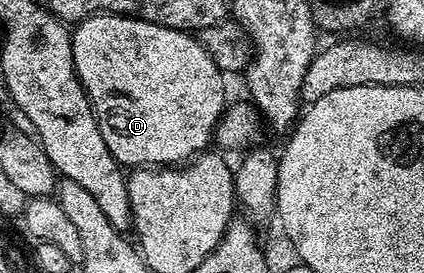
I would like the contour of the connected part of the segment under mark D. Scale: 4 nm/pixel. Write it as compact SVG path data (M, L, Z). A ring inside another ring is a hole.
M93 16L80 22L73 29L70 41L72 42L75 72L94 108L94 117L98 123L100 134L108 146L108 150L119 164L129 166L131 169L143 166L182 166L193 161L195 156L211 147L212 141L215 139L218 120L221 119L223 112L228 107L228 99L226 100L226 84L222 81L224 73L216 66L216 62L212 62L212 54L208 54L208 50L204 50L197 35L180 30L164 30L164 26L152 26L152 22L140 22L136 18L127 16Z

